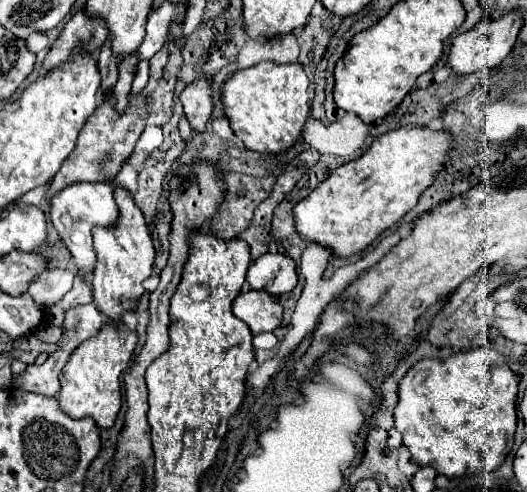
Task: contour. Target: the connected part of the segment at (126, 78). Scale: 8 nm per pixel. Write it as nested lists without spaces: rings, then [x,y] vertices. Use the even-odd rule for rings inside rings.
[[[137,54],[131,56],[129,60],[125,60],[125,64],[119,64],[119,80],[117,80],[117,86],[115,86],[115,92],[113,92],[113,98],[115,98],[115,110],[119,114],[125,112],[129,100],[129,90],[131,90],[131,82],[133,82],[133,70],[135,66],[139,64],[139,58]]]

